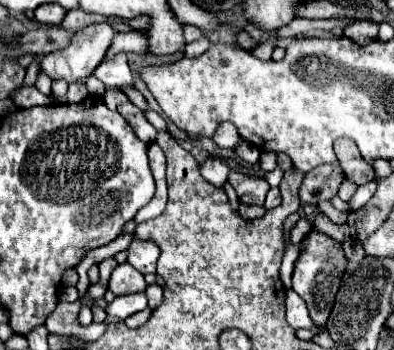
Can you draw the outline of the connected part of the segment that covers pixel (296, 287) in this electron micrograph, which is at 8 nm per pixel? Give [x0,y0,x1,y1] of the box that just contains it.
[293,231,347,325]

